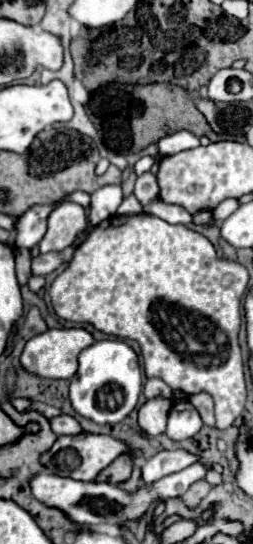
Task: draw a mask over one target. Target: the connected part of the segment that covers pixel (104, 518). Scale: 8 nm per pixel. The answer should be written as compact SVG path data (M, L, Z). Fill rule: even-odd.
M197 461L191 467L171 473L171 475L159 479L157 483L147 485L135 493L125 493L123 489L119 489L117 485L111 485L111 483L85 483L85 481L75 481L69 477L59 477L53 473L41 473L31 479L31 491L45 505L61 509L71 521L77 521L87 527L97 527L97 525L117 525L119 527L131 519L141 517L153 499L167 499L167 497L183 495L193 483L201 481L209 469L211 469L209 465Z

